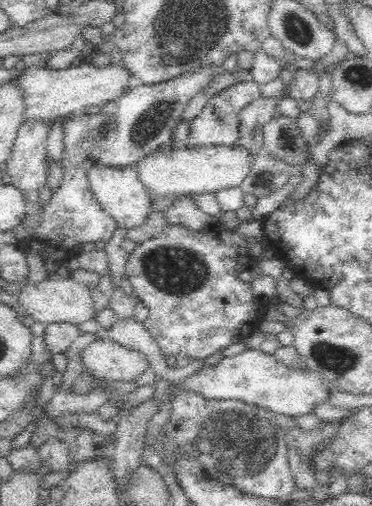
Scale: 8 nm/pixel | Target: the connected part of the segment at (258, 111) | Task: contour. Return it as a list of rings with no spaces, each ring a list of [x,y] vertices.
[[[259,97],[254,102],[250,102],[246,108],[242,108],[242,112],[238,114],[238,131],[240,136],[252,132],[254,128],[260,128],[272,120],[282,116],[276,112],[276,105],[279,99]]]

